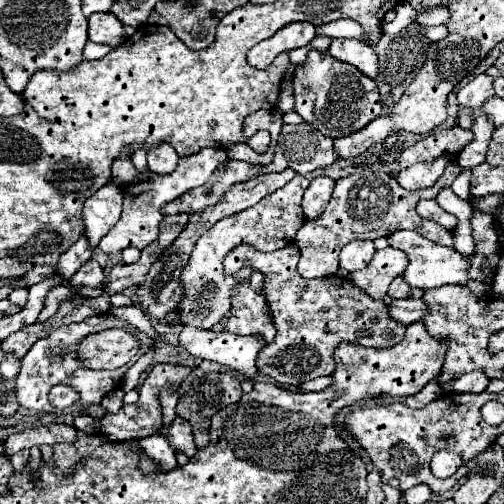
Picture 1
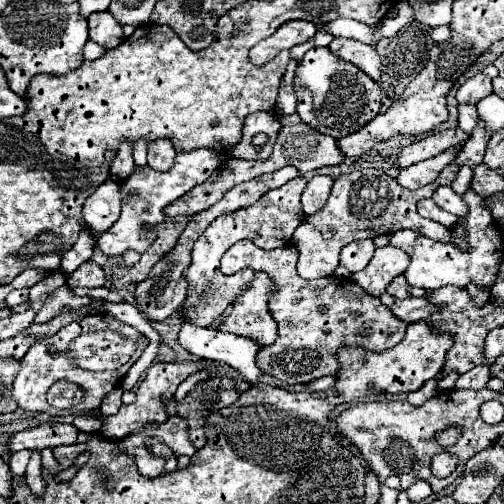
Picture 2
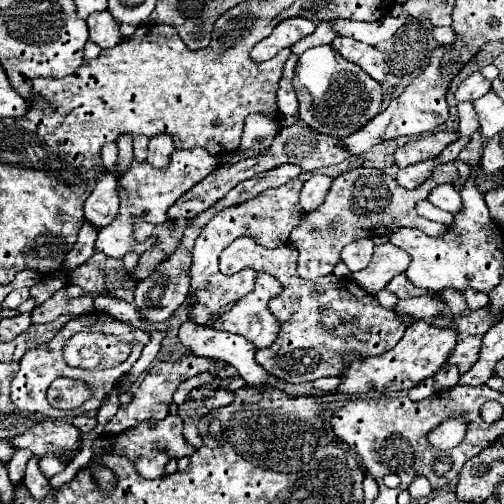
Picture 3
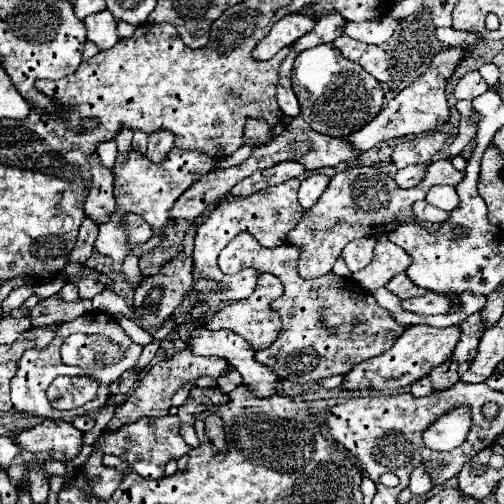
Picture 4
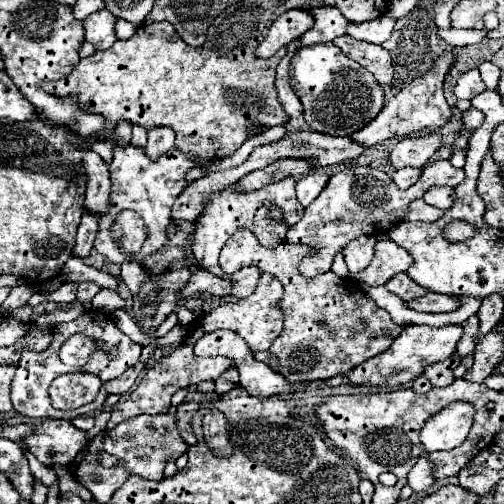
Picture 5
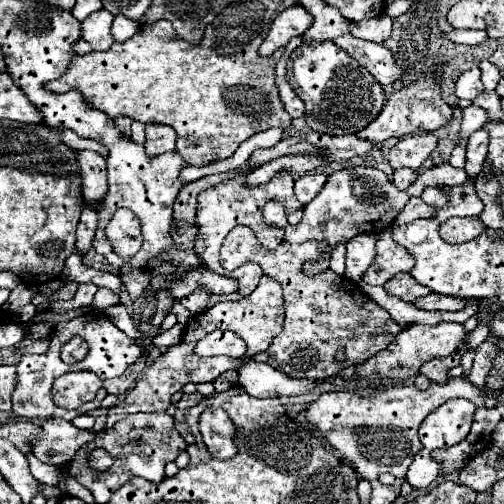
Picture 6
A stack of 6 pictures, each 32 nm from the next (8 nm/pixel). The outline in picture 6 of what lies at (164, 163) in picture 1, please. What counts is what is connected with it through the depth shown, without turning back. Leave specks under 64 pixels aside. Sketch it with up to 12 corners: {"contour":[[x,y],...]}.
{"contour":[[146,124],[146,152],[174,152],[172,126]]}

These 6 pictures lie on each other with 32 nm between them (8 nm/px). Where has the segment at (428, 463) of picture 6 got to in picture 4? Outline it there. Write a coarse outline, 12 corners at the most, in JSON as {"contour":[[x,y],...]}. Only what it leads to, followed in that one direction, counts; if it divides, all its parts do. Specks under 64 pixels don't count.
{"contour":[[424,464],[410,474],[412,494],[422,496],[432,488]]}

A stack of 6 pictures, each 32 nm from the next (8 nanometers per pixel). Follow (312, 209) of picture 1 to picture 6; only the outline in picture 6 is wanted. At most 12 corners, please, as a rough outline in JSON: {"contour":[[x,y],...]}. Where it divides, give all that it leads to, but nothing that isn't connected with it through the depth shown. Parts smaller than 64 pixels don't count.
{"contour":[[310,172],[296,180],[294,192],[306,206],[324,186],[326,174]]}

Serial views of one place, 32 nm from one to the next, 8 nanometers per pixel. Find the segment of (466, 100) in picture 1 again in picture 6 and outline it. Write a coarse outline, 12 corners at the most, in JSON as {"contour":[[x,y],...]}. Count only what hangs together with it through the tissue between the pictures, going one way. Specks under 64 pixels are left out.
{"contour":[[480,68],[456,80],[458,98],[474,98],[484,92]]}

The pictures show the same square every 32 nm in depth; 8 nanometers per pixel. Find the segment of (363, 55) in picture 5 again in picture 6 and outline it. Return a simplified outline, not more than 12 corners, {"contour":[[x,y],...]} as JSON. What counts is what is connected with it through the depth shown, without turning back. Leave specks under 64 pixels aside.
{"contour":[[349,33],[334,42],[382,86],[404,76],[392,50]]}

